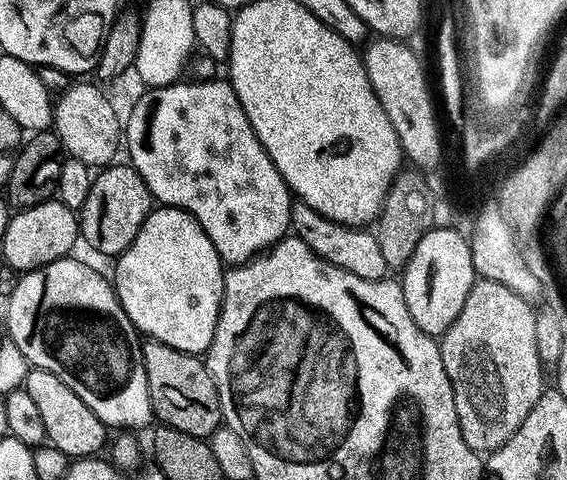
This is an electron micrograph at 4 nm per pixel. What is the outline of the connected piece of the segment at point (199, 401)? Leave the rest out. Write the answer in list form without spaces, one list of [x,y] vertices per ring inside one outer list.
[[[147,340],[142,346],[144,371],[148,375],[148,391],[153,416],[163,426],[208,439],[223,424],[216,383],[201,356],[176,351],[159,341]]]

